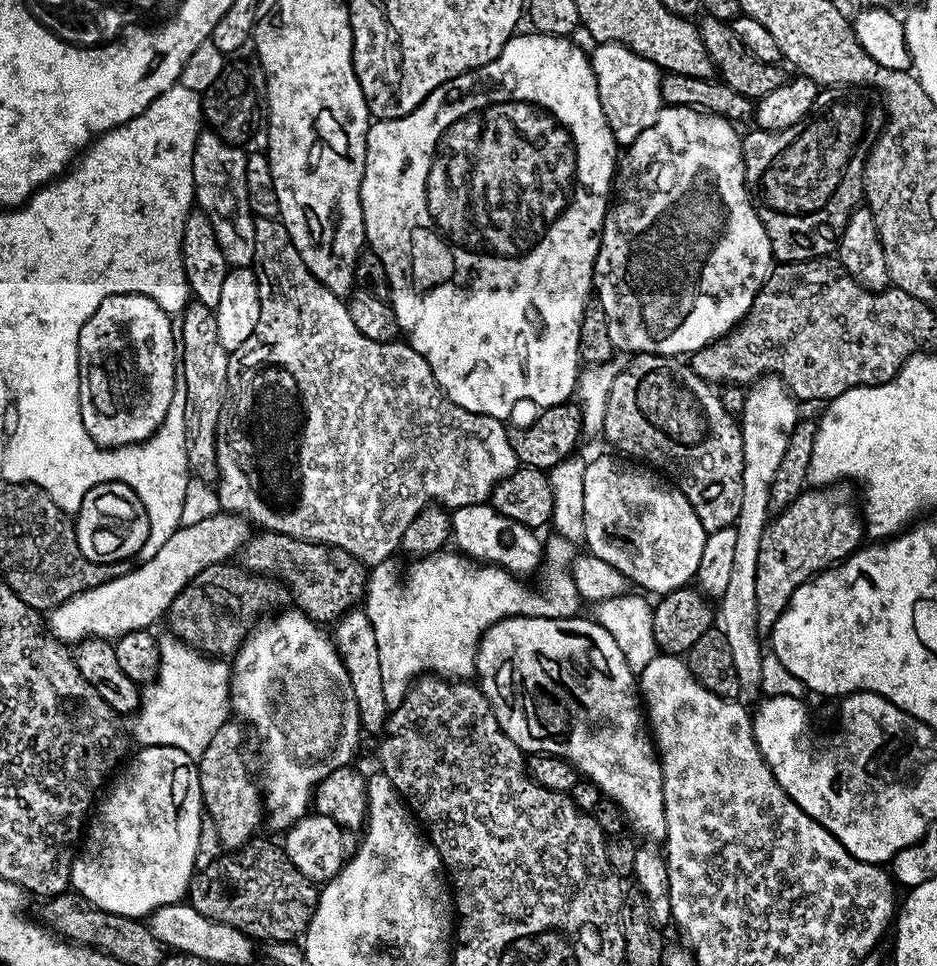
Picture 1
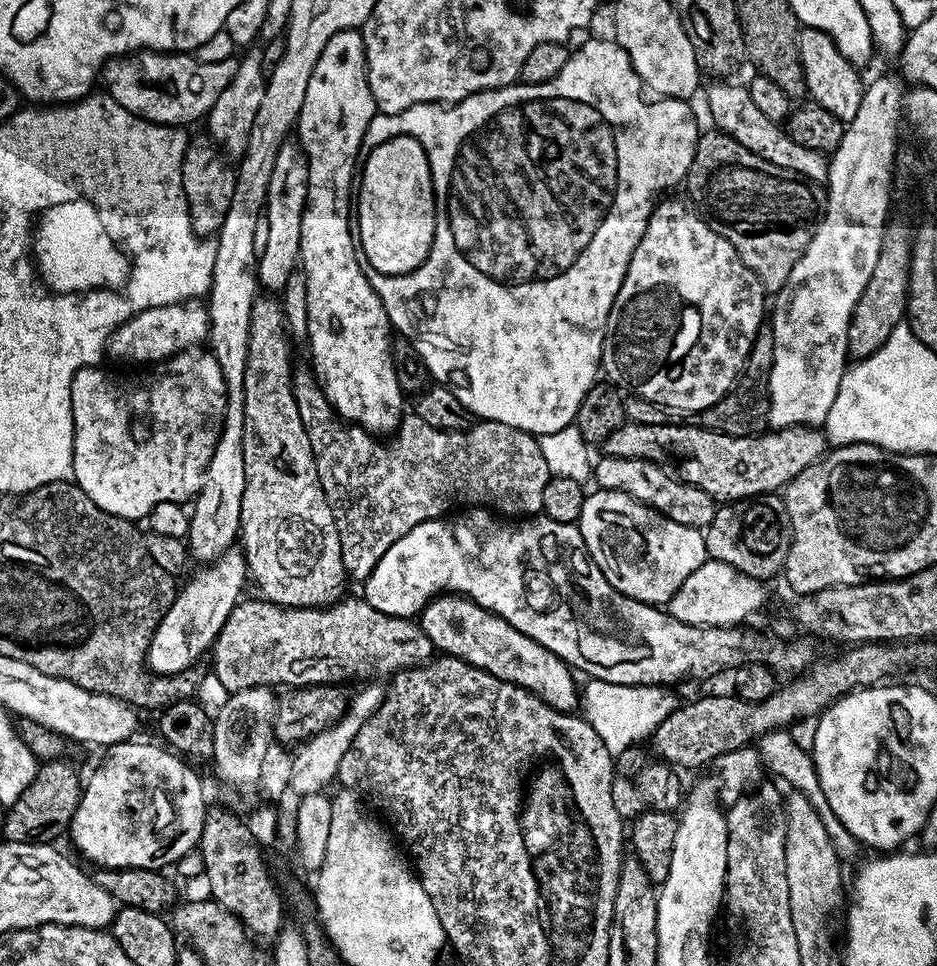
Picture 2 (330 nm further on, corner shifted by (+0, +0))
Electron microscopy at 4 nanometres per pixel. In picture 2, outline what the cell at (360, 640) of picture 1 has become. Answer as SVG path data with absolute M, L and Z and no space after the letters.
M272 294L257 295L254 306L250 310L250 338L248 339L248 353L246 354L246 374L244 375L244 433L242 434L242 454L246 462L246 490L242 490L242 510L240 511L239 543L242 545L248 575L260 587L259 595L271 604L280 604L284 608L326 608L336 603L345 595L344 580L346 573L342 562L342 546L338 526L334 522L334 514L326 494L322 490L322 482L318 478L318 470L314 462L314 454L310 450L310 438L306 434L306 426L302 422L302 414L298 414L298 402L294 398L292 389L292 349L289 334L286 331L284 308L281 301Z

